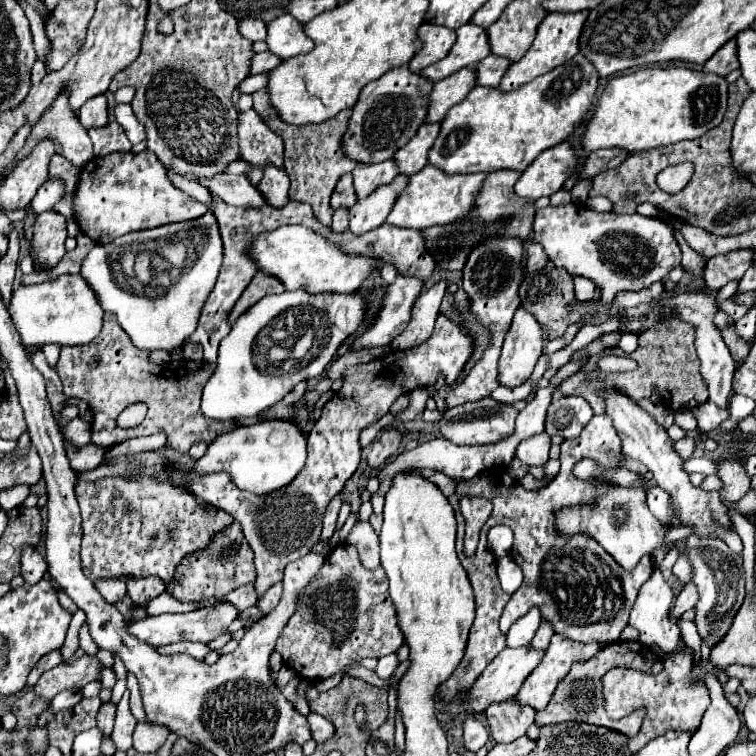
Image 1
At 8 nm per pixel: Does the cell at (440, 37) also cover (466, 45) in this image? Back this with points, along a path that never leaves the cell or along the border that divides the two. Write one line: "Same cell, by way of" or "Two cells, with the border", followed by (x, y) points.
Two cells, with the border (419, 73), (425, 68), (432, 66), (435, 62), (440, 62), (443, 58), (447, 57), (447, 54), (449, 54), (454, 43), (457, 41), (456, 31)

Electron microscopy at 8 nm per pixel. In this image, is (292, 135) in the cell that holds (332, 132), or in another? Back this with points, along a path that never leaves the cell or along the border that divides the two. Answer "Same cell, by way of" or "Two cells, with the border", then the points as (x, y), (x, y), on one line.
Same cell, by way of (312, 133)

